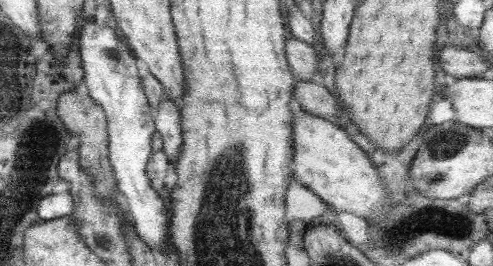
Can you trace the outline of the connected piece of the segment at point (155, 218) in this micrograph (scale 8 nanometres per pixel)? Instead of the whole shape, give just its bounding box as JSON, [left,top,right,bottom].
[78,17,167,250]

